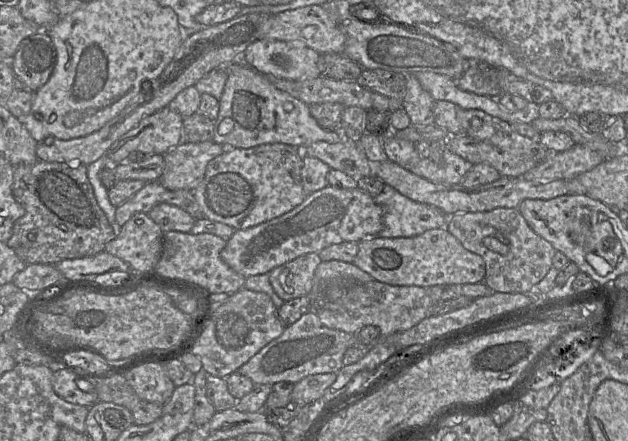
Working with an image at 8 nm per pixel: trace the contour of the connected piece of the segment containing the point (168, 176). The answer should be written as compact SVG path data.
M182 141L164 154L165 166L158 181L168 190L194 190L204 179L209 162L225 150L215 141Z

